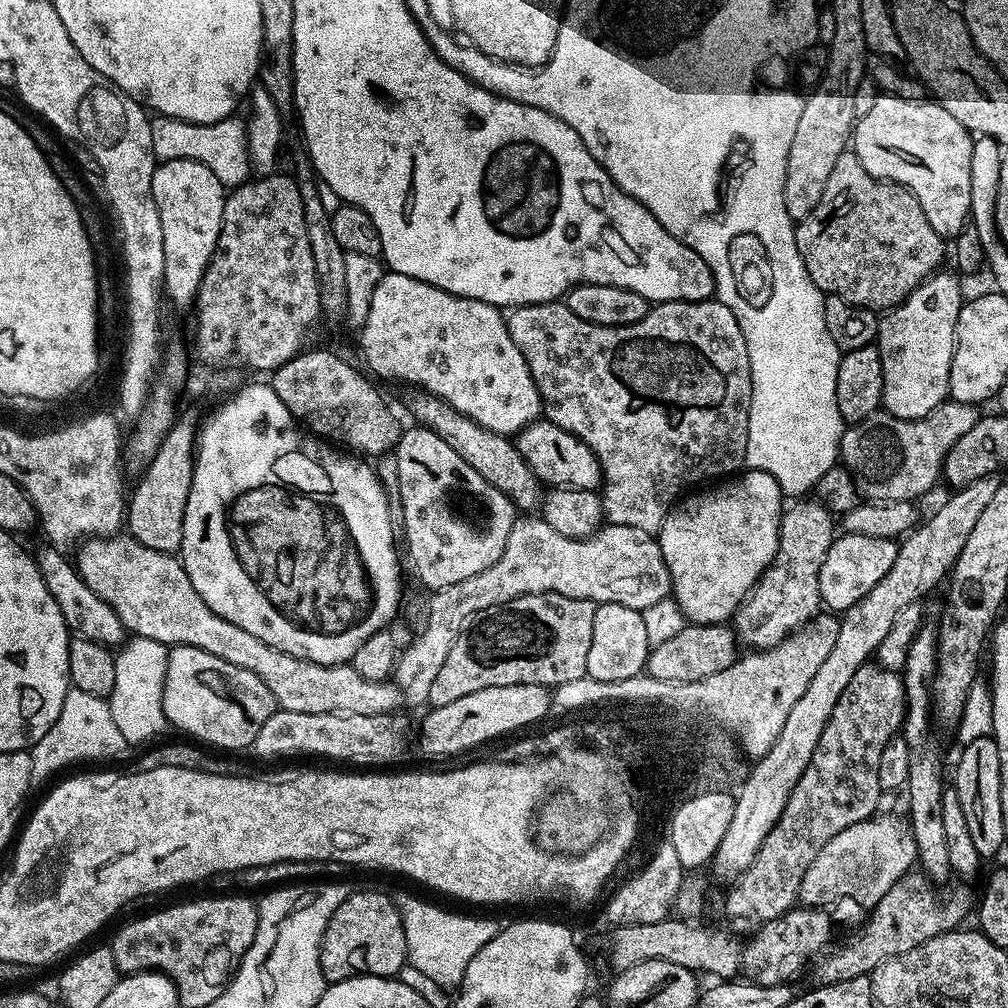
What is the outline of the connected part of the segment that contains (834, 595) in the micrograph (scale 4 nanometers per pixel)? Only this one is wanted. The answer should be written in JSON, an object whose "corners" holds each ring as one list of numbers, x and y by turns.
{"corners":[[849,532,837,535,826,554,826,562,822,562,822,570,818,574,820,604,836,614,847,612,850,606,854,606,863,596,870,594,870,590,874,590,878,582,882,582,886,570,894,566,897,547,896,540,866,538,862,534]]}

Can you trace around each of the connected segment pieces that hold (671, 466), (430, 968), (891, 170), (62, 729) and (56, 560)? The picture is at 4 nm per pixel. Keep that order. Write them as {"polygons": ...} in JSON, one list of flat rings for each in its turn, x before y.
{"polygons":[[[715,298,666,300,649,307,646,318,642,318,642,322,634,322,630,326,598,326,590,322,582,322,582,318,578,318,578,314,570,314,570,310,563,302,522,304,519,308,511,309,507,313,506,319,510,338,514,338,514,346,518,346,522,358,526,358,526,366,534,378,534,386,540,395,543,415,550,422,554,422,554,426,558,426,562,430,574,434,582,442,586,442,586,446,590,448,596,456,597,462,600,463,602,503,604,520,607,523,618,526,635,526,637,530,646,530,653,534,659,533,662,522,672,511,687,484,700,486,705,482,715,481,717,478,728,478,739,473,745,467,748,415,752,401,750,354,746,350,746,338,725,301]],[[416,896,399,897,398,907,402,926,406,930,408,964,420,976,425,976,440,988,455,989,470,966,470,958,490,942,498,931,498,924,480,916,463,916,460,912,447,912,436,904,427,904]],[[880,94,871,111,855,121,850,148,871,176,910,189,914,198,918,198,918,206,922,206,922,214,926,214,930,226,934,226,940,236,954,238,969,223,974,208,974,190,970,186,970,150,973,139,973,133,962,126,962,122,957,122,944,107,931,99,907,100]],[[69,687,66,702,62,702,62,714,58,714,54,726,50,726,44,737,30,749,32,784,38,786,67,764,76,764,79,760,108,760,111,756,122,755,129,748,128,740,122,738,122,730,118,730,114,722,114,714,110,714,107,699]],[[51,546,43,547,35,549,34,559,42,574,42,582,46,582,46,590,50,590,54,602,58,602,58,610,62,610,62,618,69,633,75,634,82,640,92,640,95,644,123,645,126,630,118,614,114,614,114,610,110,610,110,606,106,606,106,602,102,602,102,598,98,598,98,594,90,590,90,586,86,586,86,582,76,570,75,563,65,553]]]}

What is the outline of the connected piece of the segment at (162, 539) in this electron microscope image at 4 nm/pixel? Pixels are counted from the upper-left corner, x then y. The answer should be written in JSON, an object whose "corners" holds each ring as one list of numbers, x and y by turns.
{"corners":[[155,452,154,458,141,471,141,478,126,504,126,528,129,535,160,552,179,551,194,464,195,456,188,452]]}

